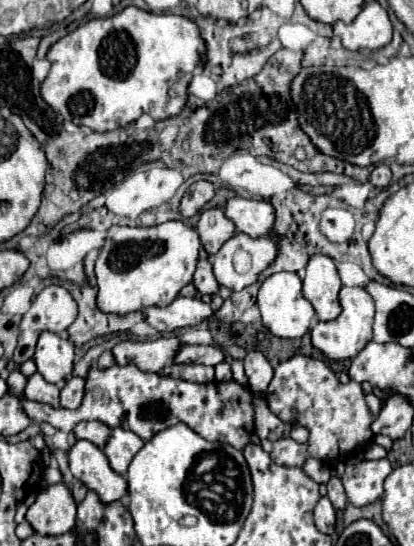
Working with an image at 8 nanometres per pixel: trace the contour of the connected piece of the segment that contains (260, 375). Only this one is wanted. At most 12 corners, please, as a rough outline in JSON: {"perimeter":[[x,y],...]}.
{"perimeter":[[248,352],[244,370],[250,390],[264,394],[272,366],[262,352]]}

